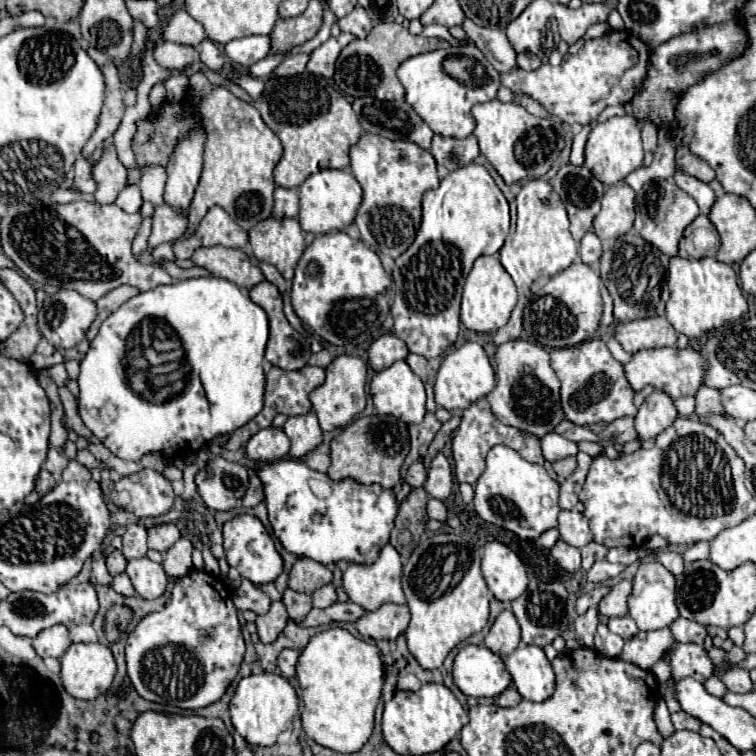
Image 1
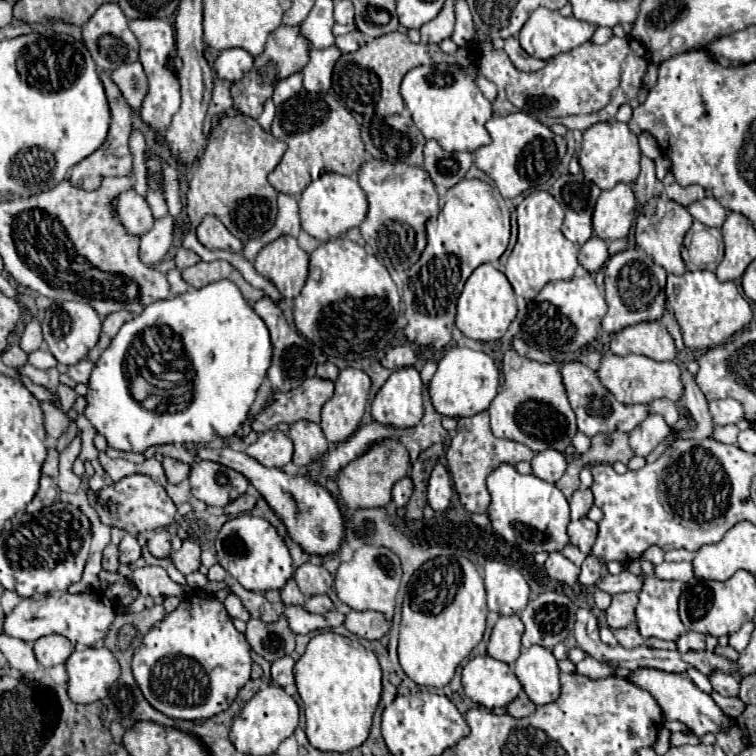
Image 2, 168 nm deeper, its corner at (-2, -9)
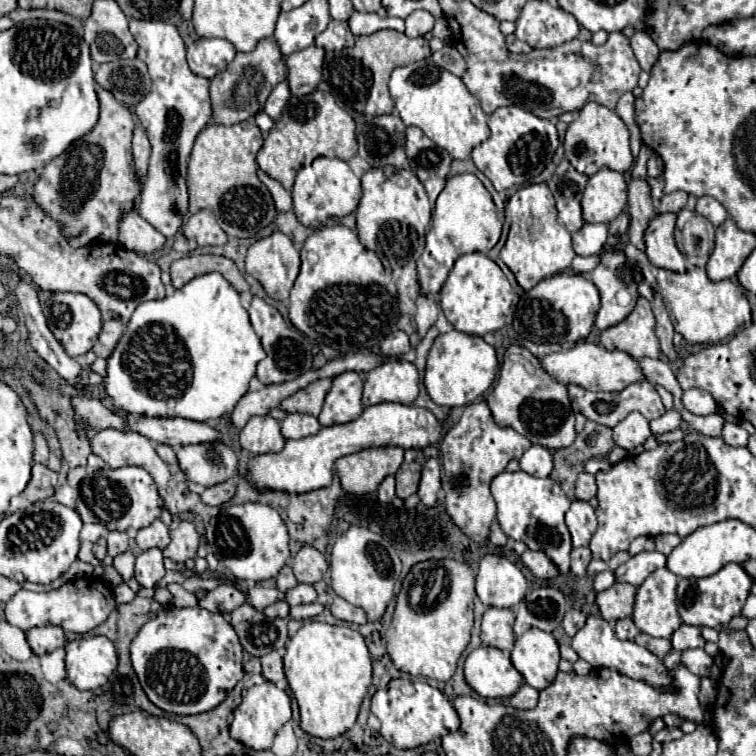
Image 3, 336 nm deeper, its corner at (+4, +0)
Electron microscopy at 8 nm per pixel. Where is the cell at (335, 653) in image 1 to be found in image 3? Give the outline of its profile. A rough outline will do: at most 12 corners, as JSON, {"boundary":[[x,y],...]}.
{"boundary":[[305,623],[283,657],[309,735],[355,725],[371,655],[351,627]]}

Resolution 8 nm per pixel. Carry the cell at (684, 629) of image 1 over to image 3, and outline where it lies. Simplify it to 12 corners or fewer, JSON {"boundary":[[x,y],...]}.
{"boundary":[[681,625],[671,645],[675,651],[703,647],[701,629]]}

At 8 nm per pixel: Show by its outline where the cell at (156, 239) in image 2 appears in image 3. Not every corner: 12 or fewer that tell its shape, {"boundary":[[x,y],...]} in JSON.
{"boundary":[[131,19],[151,141],[139,215],[171,239],[187,213],[187,159],[211,123],[211,79],[177,29]]}

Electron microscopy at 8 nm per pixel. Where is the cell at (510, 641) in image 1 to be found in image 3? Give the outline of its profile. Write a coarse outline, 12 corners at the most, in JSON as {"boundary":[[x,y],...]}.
{"boundary":[[489,607],[481,625],[483,645],[511,651],[511,609]]}

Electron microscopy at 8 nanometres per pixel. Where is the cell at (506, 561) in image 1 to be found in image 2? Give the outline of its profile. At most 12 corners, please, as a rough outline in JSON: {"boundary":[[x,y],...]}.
{"boundary":[[485,564],[489,610],[521,612],[531,596],[513,566]]}

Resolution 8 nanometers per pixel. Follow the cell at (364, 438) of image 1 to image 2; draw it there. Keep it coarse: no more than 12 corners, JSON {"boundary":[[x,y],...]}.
{"boundary":[[397,438],[375,444],[339,472],[349,510],[385,506],[407,476]]}

